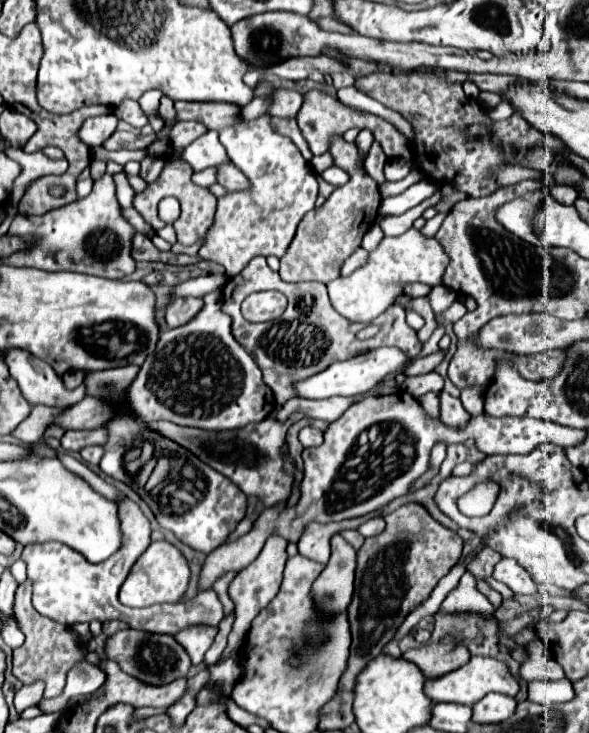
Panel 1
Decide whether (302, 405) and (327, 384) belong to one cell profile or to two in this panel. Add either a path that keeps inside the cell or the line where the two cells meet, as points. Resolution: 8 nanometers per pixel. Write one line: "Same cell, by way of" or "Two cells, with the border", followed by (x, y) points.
Two cells, with the border (296, 396), (307, 399), (319, 400), (331, 397), (348, 397), (366, 394)

